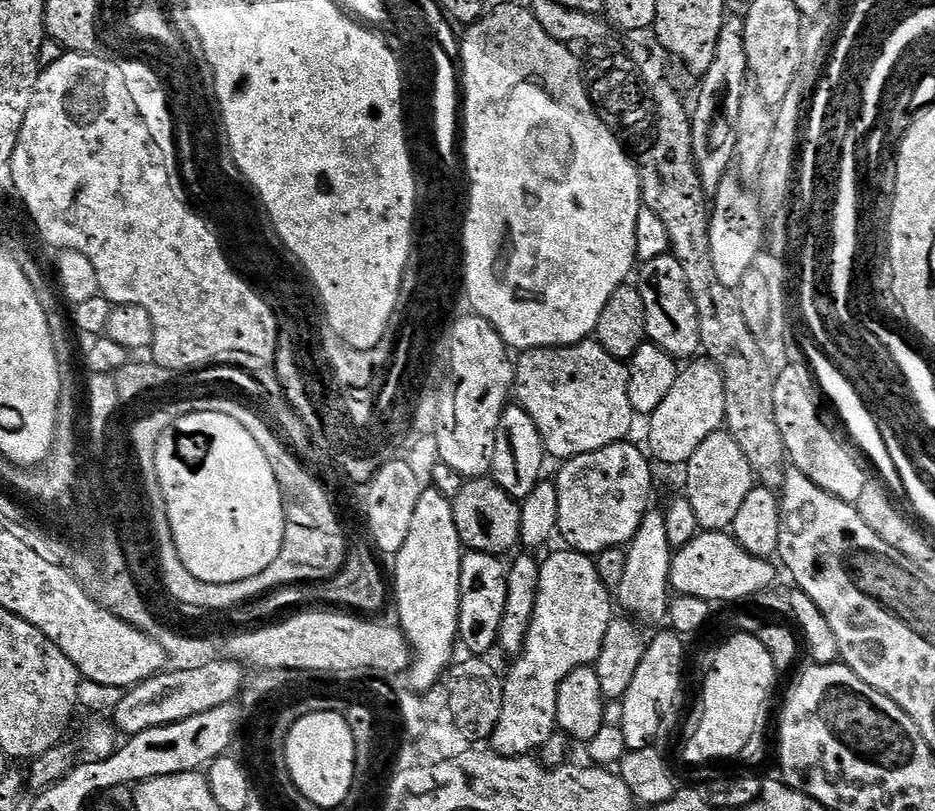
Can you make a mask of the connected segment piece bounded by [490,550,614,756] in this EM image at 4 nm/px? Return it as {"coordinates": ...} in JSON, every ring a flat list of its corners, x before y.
{"coordinates":[[563,550,543,557,540,565,540,581,536,591,534,618,530,622,524,650,511,661,512,669,503,677,504,701,497,728,493,731,490,744,504,756,526,756,535,753,557,731,558,690,560,684,576,668,595,665,602,650,603,638,610,626,614,611,613,593,598,578,596,561,591,555,582,552]]}

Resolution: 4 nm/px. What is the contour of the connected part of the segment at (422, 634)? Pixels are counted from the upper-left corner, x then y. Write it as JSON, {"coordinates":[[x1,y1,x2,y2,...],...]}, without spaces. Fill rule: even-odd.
{"coordinates":[[428,486,423,489,420,499,418,499,418,506,415,507,414,518,411,519,410,532,403,542,400,551,395,553,394,560,396,560,396,588,394,584,394,600,396,596,396,612,400,615,398,627,405,636,408,637,408,643,414,649,414,659,410,665,410,677,412,676,411,687,417,693,425,694,436,683,445,679,446,673,449,671,450,665,453,663,452,651,455,650,456,644,458,648,458,637,460,635,460,557,462,555,462,545,460,543,460,535,458,534,458,526,454,526,454,510,452,509,452,502,439,493,439,490,433,486]]}

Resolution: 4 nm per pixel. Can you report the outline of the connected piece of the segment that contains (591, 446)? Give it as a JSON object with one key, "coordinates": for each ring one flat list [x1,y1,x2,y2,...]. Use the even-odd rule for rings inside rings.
{"coordinates":[[595,339,578,344,566,344,551,348,530,348,519,353,515,361,514,400,534,418,538,434,542,434,545,453,557,456,557,461,572,460,594,450,602,450,611,444,620,444,632,428,632,403,628,385,628,364,609,354]]}

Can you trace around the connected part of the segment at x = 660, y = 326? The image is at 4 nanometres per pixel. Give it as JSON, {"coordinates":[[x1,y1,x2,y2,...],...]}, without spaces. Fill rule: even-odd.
{"coordinates":[[662,255,641,263,638,276,639,272,638,289,645,306,647,339,676,357,677,361,691,361,701,351,698,306,694,306,690,286,686,286,686,274,682,271,682,262,678,262,678,258,674,255]]}

